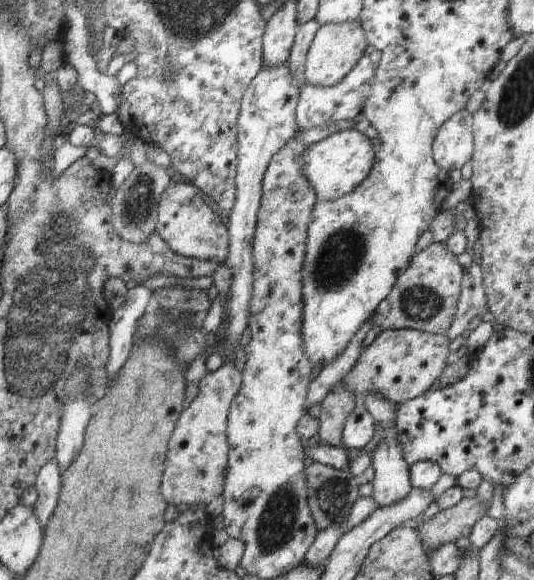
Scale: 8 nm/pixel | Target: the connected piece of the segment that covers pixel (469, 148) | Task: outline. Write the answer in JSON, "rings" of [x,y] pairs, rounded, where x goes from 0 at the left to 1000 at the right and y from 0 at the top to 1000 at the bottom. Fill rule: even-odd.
{"rings":[[[867,188],[835,207],[818,226],[809,248],[809,271],[822,290],[863,293],[888,260],[884,197]]]}

